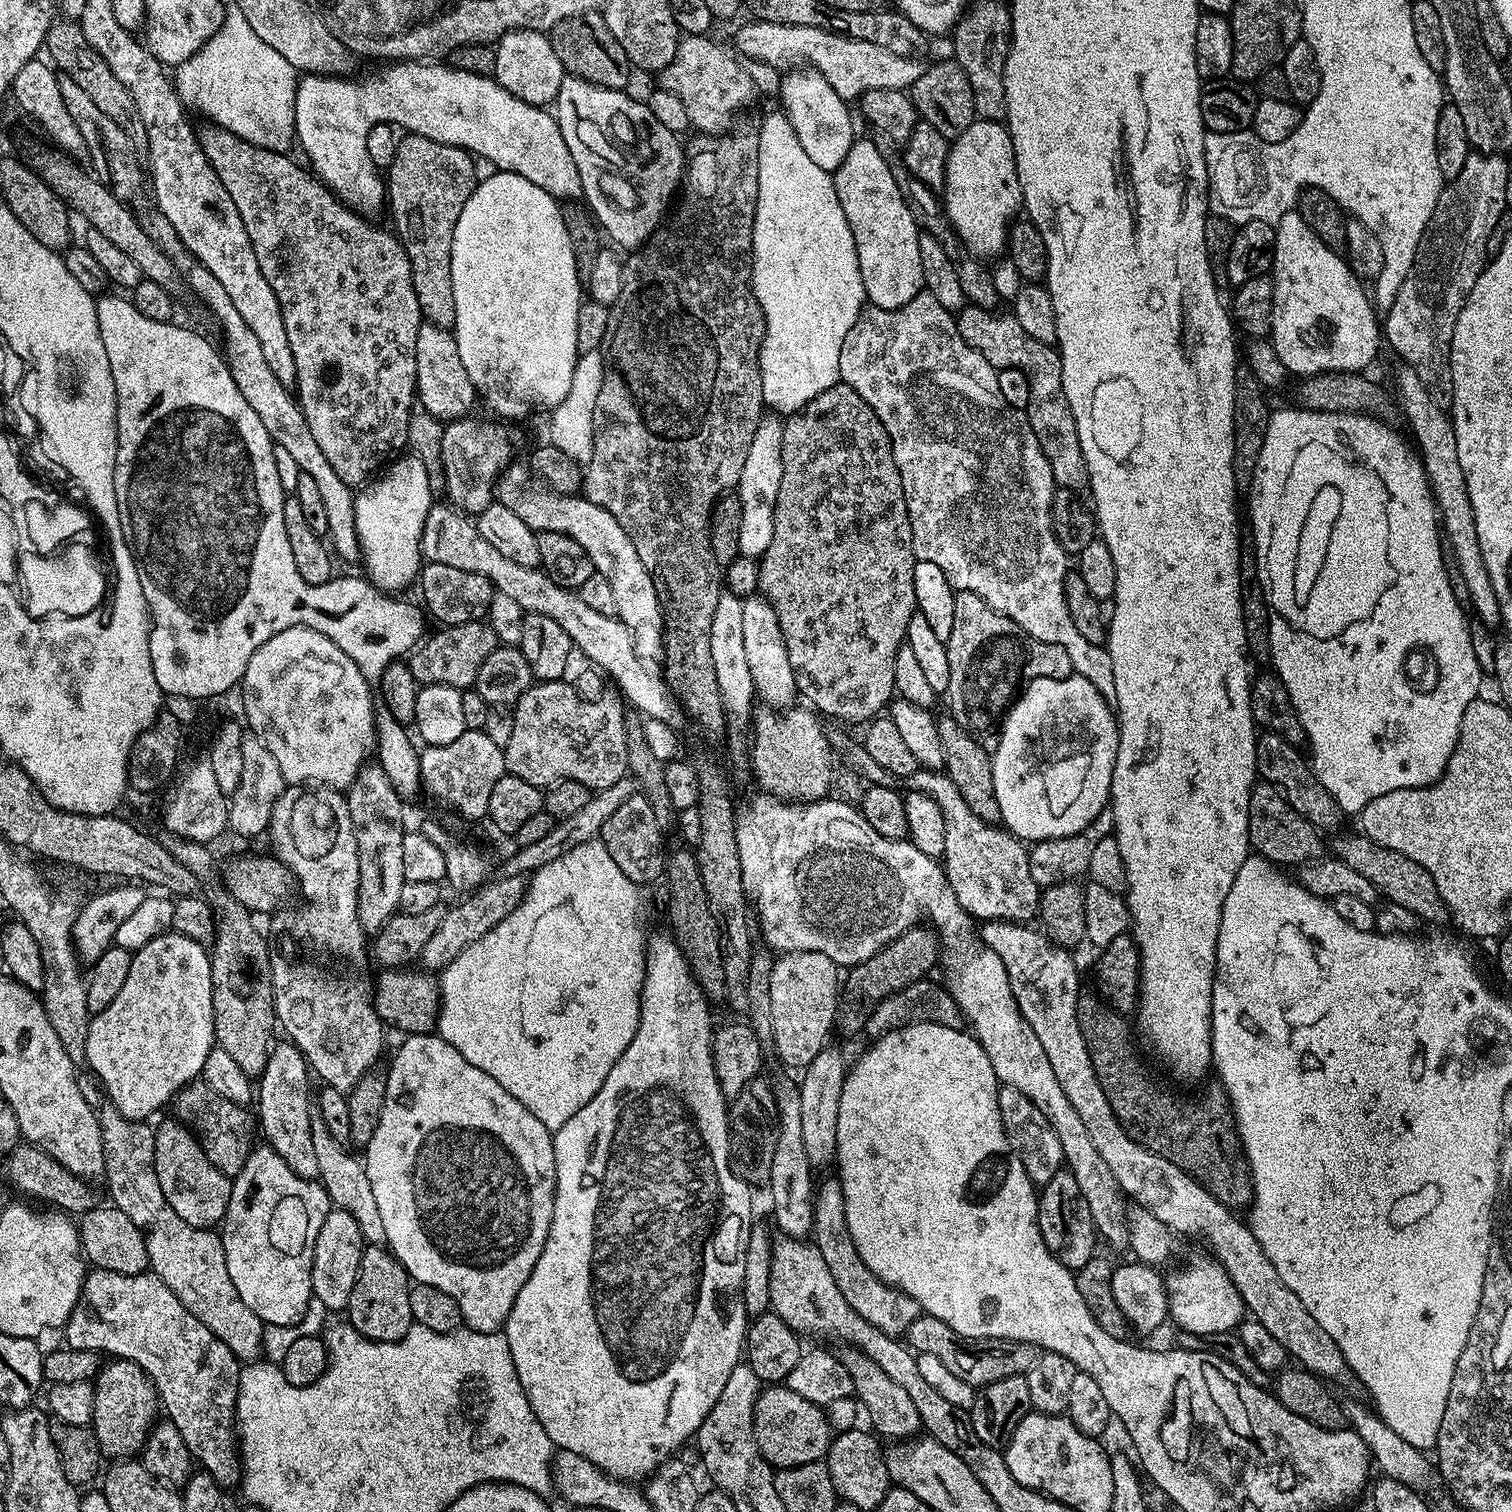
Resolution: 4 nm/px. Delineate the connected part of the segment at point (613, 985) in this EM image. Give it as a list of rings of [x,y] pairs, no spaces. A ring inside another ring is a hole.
[[[599,838],[582,842],[569,852],[554,858],[554,862],[546,862],[546,866],[531,873],[530,880],[531,883],[525,887],[520,905],[509,916],[502,918],[498,926],[482,934],[478,942],[466,946],[466,950],[462,950],[462,954],[458,954],[458,958],[454,958],[454,962],[447,964],[439,973],[438,1035],[446,1042],[450,1042],[450,1046],[454,1046],[454,1050],[458,1050],[462,1058],[470,1062],[470,1066],[476,1066],[478,1070],[490,1074],[490,1078],[494,1078],[494,1082],[498,1082],[502,1090],[518,1098],[518,1102],[522,1102],[522,1106],[528,1108],[530,1114],[534,1114],[534,1118],[542,1122],[542,1126],[546,1126],[549,1132],[555,1134],[562,1126],[566,1126],[566,1122],[570,1122],[570,1118],[574,1118],[574,1114],[578,1114],[578,1110],[582,1110],[582,1106],[586,1106],[586,1102],[590,1102],[590,1098],[594,1098],[594,1094],[598,1094],[598,1090],[602,1090],[602,1082],[606,1082],[606,1074],[614,1070],[614,1062],[622,1058],[626,1046],[630,1046],[638,1030],[640,995],[644,989],[646,935],[644,936],[644,928],[640,925],[639,916],[641,889],[622,874]]]

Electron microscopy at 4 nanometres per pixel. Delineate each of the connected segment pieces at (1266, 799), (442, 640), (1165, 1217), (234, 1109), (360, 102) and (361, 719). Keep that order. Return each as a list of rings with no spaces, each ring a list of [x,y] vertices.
[[[1258,782],[1252,787],[1250,794],[1250,826],[1248,827],[1248,842],[1251,851],[1257,856],[1264,857],[1265,860],[1272,861],[1277,866],[1285,866],[1284,864],[1296,864],[1295,866],[1303,866],[1313,863],[1325,855],[1326,840],[1322,837],[1321,829],[1313,826],[1306,818],[1302,818],[1302,814],[1298,814],[1298,810],[1294,810],[1290,806],[1290,802],[1280,795],[1280,789],[1274,787],[1267,782]]]
[[[487,619],[450,624],[439,630],[441,632],[434,633],[432,637],[429,635],[407,657],[408,669],[412,671],[414,678],[424,686],[444,685],[459,690],[471,689],[476,683],[482,662],[486,662],[487,656],[494,654],[494,650],[498,647],[494,630],[488,624]]]
[[[994,920],[985,923],[979,929],[978,936],[984,947],[994,950],[994,954],[1002,958],[1020,1017],[1032,1027],[1038,1042],[1042,1042],[1042,1050],[1046,1050],[1046,1058],[1050,1062],[1050,1070],[1054,1070],[1054,1078],[1058,1078],[1058,1086],[1062,1086],[1062,1091],[1066,1093],[1070,1106],[1074,1106],[1078,1118],[1082,1118],[1086,1131],[1090,1133],[1090,1138],[1094,1142],[1094,1147],[1097,1148],[1098,1154],[1102,1154],[1106,1166],[1110,1166],[1110,1174],[1114,1174],[1125,1197],[1133,1204],[1144,1205],[1150,1214],[1158,1218],[1160,1222],[1164,1222],[1174,1233],[1180,1236],[1181,1234],[1197,1236],[1198,1239],[1205,1240],[1209,1248],[1207,1251],[1223,1266],[1228,1277],[1234,1282],[1251,1319],[1262,1322],[1262,1326],[1266,1326],[1266,1330],[1270,1330],[1270,1334],[1274,1334],[1274,1338],[1282,1342],[1289,1357],[1299,1367],[1306,1372],[1313,1372],[1325,1382],[1332,1379],[1334,1383],[1341,1384],[1344,1388],[1354,1384],[1352,1371],[1348,1368],[1346,1358],[1342,1358],[1334,1338],[1330,1338],[1330,1334],[1326,1334],[1326,1330],[1318,1326],[1318,1321],[1314,1319],[1314,1314],[1310,1314],[1310,1310],[1306,1310],[1302,1298],[1298,1298],[1298,1294],[1294,1294],[1294,1290],[1290,1290],[1290,1286],[1286,1286],[1286,1282],[1278,1278],[1278,1270],[1274,1270],[1274,1262],[1270,1262],[1270,1258],[1266,1258],[1266,1250],[1258,1246],[1258,1238],[1254,1238],[1251,1227],[1245,1221],[1243,1224],[1236,1217],[1239,1215],[1234,1214],[1233,1209],[1215,1200],[1194,1177],[1181,1170],[1177,1164],[1162,1158],[1156,1152],[1151,1152],[1146,1146],[1130,1138],[1127,1130],[1116,1121],[1114,1110],[1110,1110],[1110,1101],[1106,1098],[1106,1090],[1102,1090],[1102,1082],[1098,1082],[1098,1074],[1094,1074],[1094,1066],[1090,1062],[1090,1054],[1086,1050],[1082,1030],[1078,1026],[1076,1003],[1082,988],[1080,988],[1080,976],[1076,973],[1076,964],[1072,961],[1073,953],[1069,949],[1059,948],[1058,945],[1053,944],[1043,931],[1036,929],[1035,932],[1032,926],[1025,926],[1020,922]]]
[[[197,1078],[185,1088],[181,1088],[172,1097],[170,1101],[171,1108],[171,1115],[179,1120],[181,1124],[188,1125],[196,1133],[196,1141],[202,1146],[206,1158],[210,1158],[210,1162],[214,1162],[214,1166],[218,1166],[218,1170],[222,1170],[222,1174],[226,1174],[229,1178],[235,1178],[242,1170],[246,1158],[250,1155],[254,1147],[254,1141],[252,1141],[252,1128],[254,1132],[253,1113],[251,1116],[247,1112],[249,1109],[245,1105],[234,1103],[230,1098],[218,1094],[218,1090],[210,1090],[210,1086],[202,1078]]]
[[[410,60],[407,62],[392,62],[388,68],[380,68],[373,76],[368,76],[364,81],[348,80],[352,78],[341,78],[336,74],[304,74],[299,77],[296,85],[296,135],[295,139],[300,140],[300,148],[308,155],[307,163],[310,165],[311,171],[317,177],[322,174],[330,174],[333,170],[358,170],[364,168],[366,157],[364,154],[364,139],[368,133],[368,125],[370,124],[391,124],[399,126],[401,129],[407,130],[412,134],[427,134],[434,142],[442,142],[443,144],[459,144],[465,148],[467,152],[475,154],[481,161],[489,160],[493,165],[493,169],[501,172],[517,172],[522,174],[522,178],[534,182],[534,186],[542,186],[542,190],[546,190],[557,201],[575,200],[581,195],[580,179],[578,178],[578,166],[574,166],[574,158],[570,154],[570,146],[566,146],[566,138],[562,138],[562,130],[558,126],[555,115],[551,111],[545,110],[539,104],[527,104],[522,102],[522,98],[514,98],[514,94],[510,94],[510,90],[506,90],[492,76],[479,76],[478,74],[470,74],[466,70],[458,70],[449,66],[444,62],[421,62],[419,60]]]
[[[291,628],[290,630],[275,632],[273,636],[269,636],[266,642],[262,642],[262,646],[258,646],[258,650],[254,650],[254,654],[250,658],[242,677],[242,688],[243,684],[245,716],[243,716],[243,719],[246,724],[246,719],[248,719],[249,725],[247,724],[247,727],[250,729],[251,735],[260,739],[266,746],[266,750],[270,750],[270,754],[274,754],[274,759],[278,761],[278,770],[282,770],[282,778],[289,785],[303,784],[305,786],[323,786],[346,790],[356,781],[356,776],[361,768],[365,767],[367,760],[364,759],[368,755],[372,756],[377,751],[376,710],[373,689],[366,682],[366,678],[362,678],[360,667],[345,652],[338,650],[338,646],[334,646],[334,642],[330,638],[326,638],[326,634],[318,634],[318,630],[313,628]]]

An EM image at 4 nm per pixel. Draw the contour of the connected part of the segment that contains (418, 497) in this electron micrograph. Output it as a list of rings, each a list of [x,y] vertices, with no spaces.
[[[415,454],[404,455],[397,455],[379,475],[369,479],[355,493],[354,502],[360,554],[362,565],[368,571],[365,572],[367,579],[375,588],[389,594],[403,593],[400,591],[420,575],[420,539],[434,503],[426,466],[422,466],[420,457]]]

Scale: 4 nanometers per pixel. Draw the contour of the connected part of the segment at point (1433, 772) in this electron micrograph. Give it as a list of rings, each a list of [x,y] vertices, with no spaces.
[[[1284,408],[1284,409],[1282,409],[1282,410],[1281,410],[1281,412],[1276,412],[1276,411],[1273,411],[1273,412],[1272,412],[1272,413],[1271,413],[1271,415],[1269,415],[1269,418],[1268,418],[1268,425],[1267,425],[1267,426],[1266,426],[1266,438],[1265,438],[1265,439],[1264,439],[1264,441],[1263,441],[1263,442],[1262,442],[1262,450],[1261,450],[1261,451],[1260,451],[1260,453],[1259,453],[1259,454],[1258,454],[1258,466],[1254,466],[1254,478],[1253,478],[1253,479],[1252,479],[1252,486],[1251,486],[1251,489],[1250,489],[1250,495],[1252,495],[1252,497],[1250,497],[1250,498],[1249,498],[1249,500],[1248,500],[1248,516],[1249,516],[1249,518],[1250,518],[1250,519],[1252,519],[1252,524],[1250,524],[1250,530],[1251,530],[1251,532],[1252,532],[1252,533],[1253,533],[1253,534],[1254,534],[1254,538],[1255,538],[1255,539],[1256,539],[1256,565],[1257,565],[1257,566],[1258,566],[1258,578],[1259,578],[1259,579],[1260,579],[1260,585],[1261,585],[1261,586],[1262,586],[1262,590],[1263,590],[1263,591],[1264,591],[1264,601],[1266,601],[1266,603],[1267,603],[1267,604],[1268,604],[1268,611],[1269,611],[1269,613],[1271,613],[1271,615],[1270,615],[1270,646],[1271,646],[1271,647],[1272,647],[1272,655],[1271,655],[1271,657],[1270,657],[1270,664],[1273,664],[1273,666],[1274,666],[1274,667],[1276,667],[1276,668],[1273,668],[1273,669],[1274,669],[1274,672],[1275,672],[1275,675],[1277,675],[1277,676],[1279,676],[1279,678],[1280,678],[1280,681],[1282,681],[1282,683],[1284,683],[1284,685],[1285,685],[1285,686],[1286,686],[1286,690],[1287,690],[1287,691],[1288,691],[1288,693],[1289,693],[1289,694],[1290,694],[1290,702],[1291,702],[1291,703],[1292,703],[1292,709],[1294,709],[1294,711],[1296,711],[1296,716],[1297,716],[1297,718],[1298,718],[1298,719],[1300,719],[1300,727],[1301,727],[1301,728],[1303,728],[1303,730],[1304,730],[1304,734],[1305,734],[1305,737],[1306,737],[1306,744],[1309,744],[1309,746],[1310,746],[1310,747],[1312,747],[1312,756],[1311,756],[1311,755],[1310,755],[1310,767],[1311,767],[1311,770],[1312,770],[1312,772],[1313,772],[1313,773],[1314,773],[1314,774],[1315,774],[1315,775],[1316,775],[1316,777],[1317,777],[1317,778],[1318,778],[1318,782],[1322,782],[1322,786],[1323,786],[1323,787],[1324,787],[1324,789],[1326,789],[1326,791],[1327,791],[1327,792],[1330,792],[1330,793],[1332,793],[1332,797],[1333,797],[1333,798],[1335,798],[1335,800],[1337,800],[1337,801],[1338,801],[1338,803],[1340,803],[1340,805],[1341,805],[1341,806],[1348,806],[1348,804],[1356,804],[1356,805],[1355,805],[1355,807],[1356,807],[1356,808],[1357,808],[1357,809],[1362,809],[1362,808],[1365,808],[1365,807],[1366,807],[1366,805],[1368,805],[1368,804],[1369,804],[1369,803],[1370,803],[1370,802],[1374,802],[1374,798],[1382,798],[1382,794],[1386,794],[1386,793],[1387,793],[1387,792],[1389,792],[1389,791],[1390,791],[1390,790],[1406,790],[1406,789],[1407,789],[1407,788],[1425,788],[1425,787],[1426,787],[1426,786],[1430,786],[1430,785],[1431,785],[1431,784],[1433,784],[1433,782],[1434,782],[1434,781],[1435,781],[1435,780],[1438,780],[1438,779],[1440,779],[1440,775],[1442,775],[1442,774],[1443,774],[1443,772],[1444,772],[1444,771],[1445,771],[1445,770],[1446,770],[1446,766],[1447,766],[1447,765],[1448,765],[1448,763],[1449,763],[1449,762],[1450,762],[1450,758],[1451,758],[1451,757],[1452,757],[1452,755],[1453,755],[1453,754],[1454,754],[1454,750],[1455,750],[1455,749],[1456,749],[1456,743],[1457,743],[1457,742],[1458,742],[1458,734],[1459,734],[1459,733],[1460,733],[1460,731],[1461,731],[1461,730],[1462,730],[1462,714],[1466,714],[1466,706],[1470,706],[1470,702],[1474,702],[1474,701],[1475,701],[1475,700],[1477,700],[1477,698],[1478,698],[1478,697],[1479,697],[1479,696],[1480,696],[1480,695],[1481,695],[1481,692],[1480,692],[1480,679],[1482,679],[1482,673],[1481,673],[1481,670],[1480,670],[1480,667],[1479,667],[1479,666],[1478,666],[1478,658],[1474,658],[1474,646],[1470,646],[1470,630],[1469,630],[1469,629],[1468,629],[1468,622],[1469,622],[1469,617],[1468,617],[1468,616],[1467,616],[1467,615],[1465,615],[1465,616],[1464,616],[1464,612],[1463,612],[1463,610],[1462,610],[1462,609],[1460,609],[1460,600],[1459,600],[1459,598],[1458,598],[1458,597],[1456,597],[1456,592],[1455,592],[1455,590],[1454,590],[1454,589],[1452,589],[1452,584],[1451,584],[1451,582],[1450,582],[1450,581],[1448,581],[1448,568],[1447,568],[1447,566],[1446,566],[1446,565],[1444,565],[1444,556],[1445,556],[1445,560],[1446,560],[1446,552],[1445,552],[1445,549],[1444,549],[1444,548],[1443,548],[1443,547],[1442,547],[1442,529],[1441,529],[1441,527],[1440,527],[1440,525],[1439,525],[1439,523],[1438,523],[1438,513],[1437,513],[1437,510],[1436,510],[1436,501],[1435,501],[1435,500],[1433,500],[1433,498],[1432,498],[1432,487],[1430,487],[1430,485],[1429,485],[1429,484],[1428,484],[1428,479],[1427,479],[1427,478],[1426,478],[1426,474],[1425,474],[1425,473],[1424,473],[1424,463],[1423,463],[1423,462],[1422,462],[1422,461],[1420,461],[1420,457],[1419,457],[1419,455],[1418,455],[1418,453],[1417,453],[1417,451],[1416,451],[1416,449],[1415,449],[1415,447],[1413,447],[1413,445],[1412,445],[1412,444],[1411,444],[1411,443],[1409,443],[1409,441],[1408,441],[1408,440],[1407,440],[1407,439],[1406,439],[1406,436],[1405,436],[1405,440],[1406,440],[1406,441],[1404,441],[1404,436],[1403,436],[1403,434],[1402,434],[1402,433],[1400,433],[1400,432],[1395,432],[1395,430],[1394,430],[1394,429],[1392,429],[1392,427],[1393,427],[1393,425],[1392,425],[1392,424],[1391,424],[1391,423],[1388,423],[1388,422],[1385,422],[1385,421],[1383,421],[1383,420],[1381,420],[1381,419],[1380,419],[1380,417],[1379,417],[1379,416],[1366,416],[1366,415],[1364,415],[1364,413],[1363,413],[1363,412],[1309,412],[1309,411],[1307,411],[1307,410],[1299,410],[1299,411],[1300,411],[1300,412],[1291,412],[1291,410],[1290,410],[1290,409],[1288,409],[1288,408]]]

